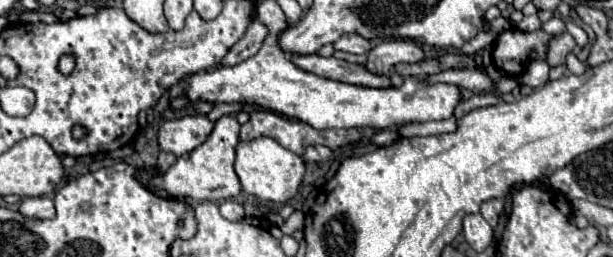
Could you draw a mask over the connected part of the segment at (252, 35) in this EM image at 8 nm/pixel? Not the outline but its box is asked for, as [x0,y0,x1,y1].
[221,19,269,65]

